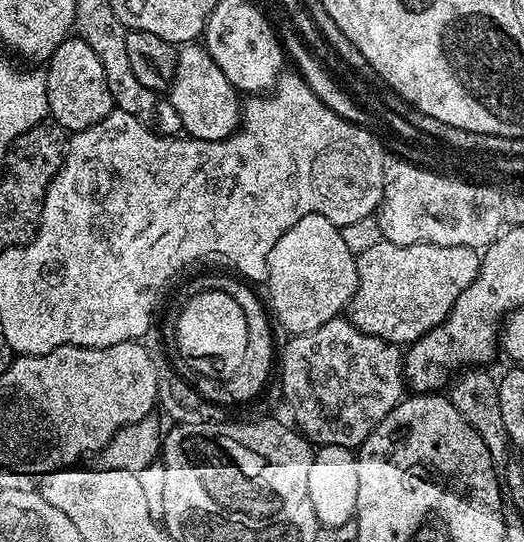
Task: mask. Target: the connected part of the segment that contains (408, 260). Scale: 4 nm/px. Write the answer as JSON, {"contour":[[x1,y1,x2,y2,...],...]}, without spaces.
{"contour":[[383,240,375,244,372,248,366,249,358,255,356,267,358,268,358,284,356,291,350,303,350,321,357,330,361,330,364,334,372,334,376,338,381,338,384,342,393,344,411,344,417,342,419,338,430,333,436,326,441,326,451,314,454,304,460,301,462,292,466,291,473,280,478,277,480,272,481,255,477,251,466,248,465,246,439,246,438,244,410,244,403,246,402,244,394,244,387,240]]}

